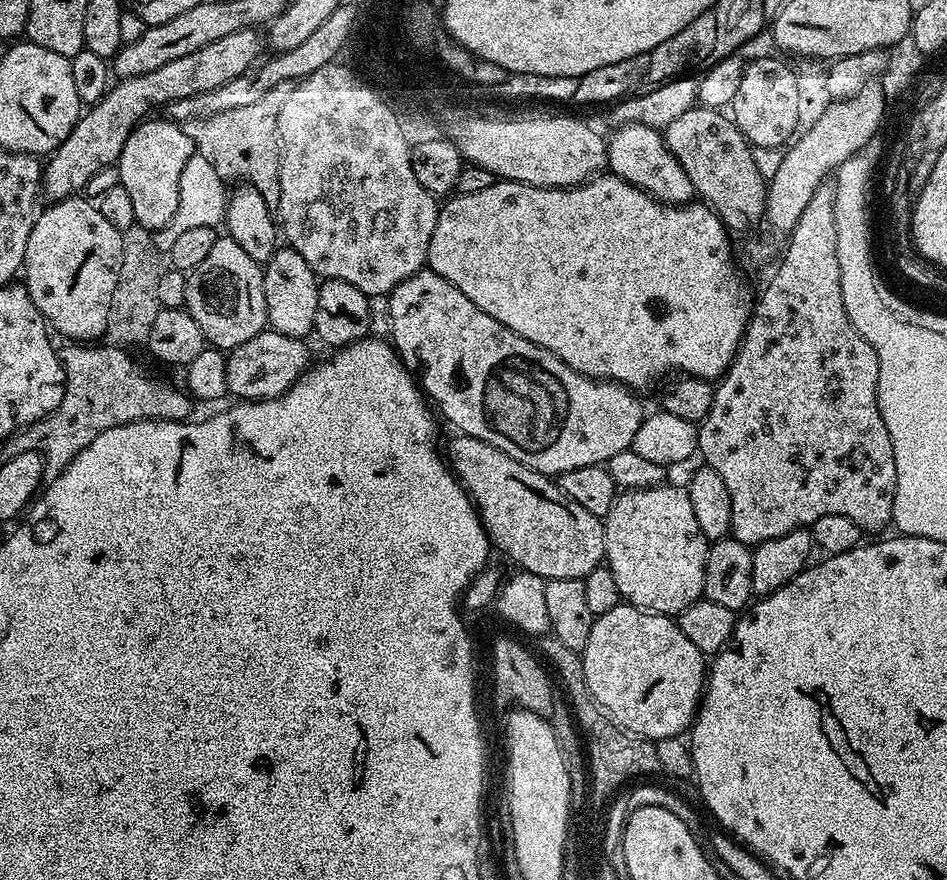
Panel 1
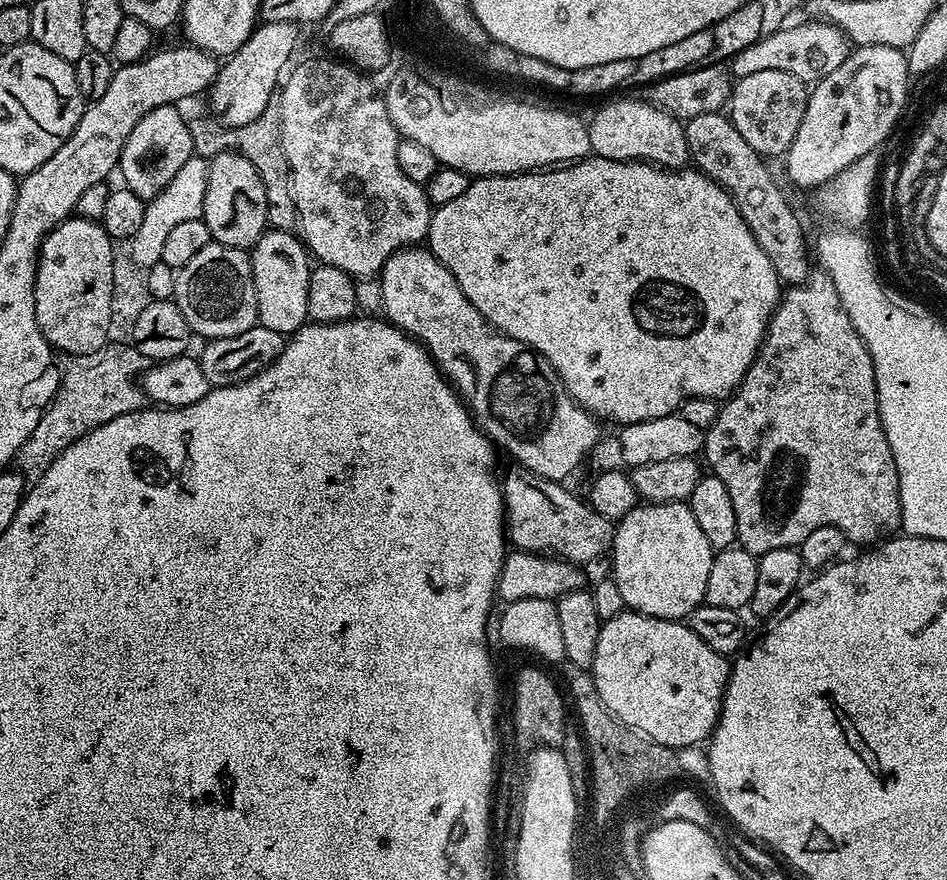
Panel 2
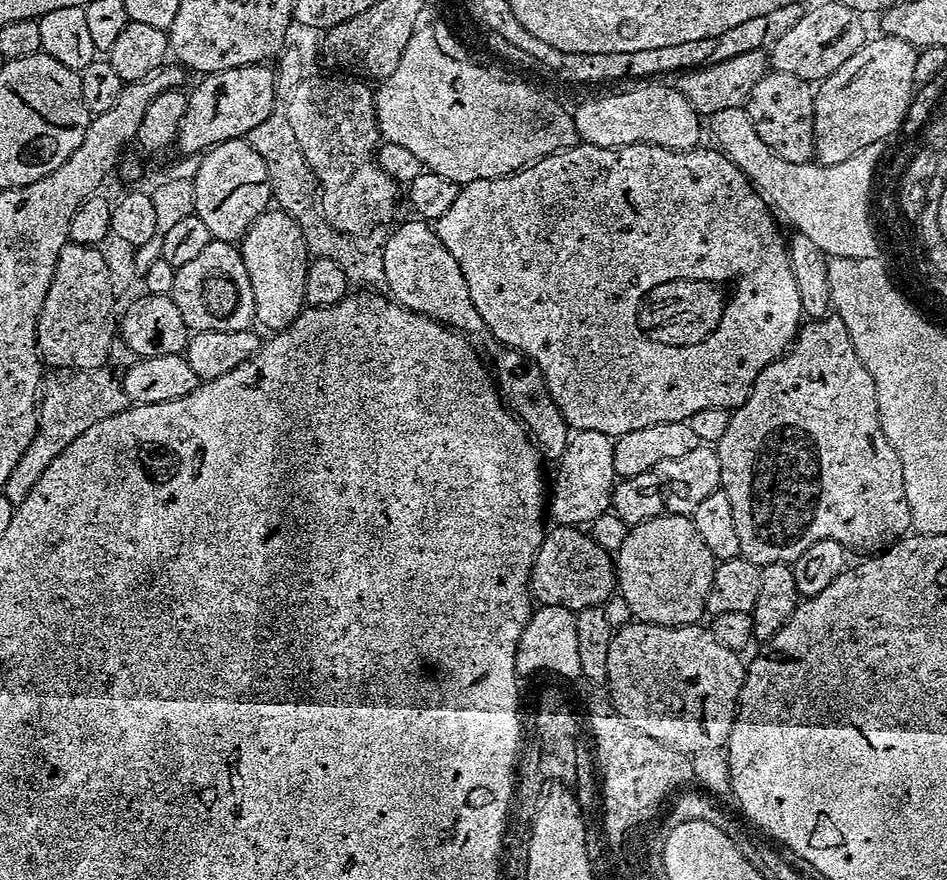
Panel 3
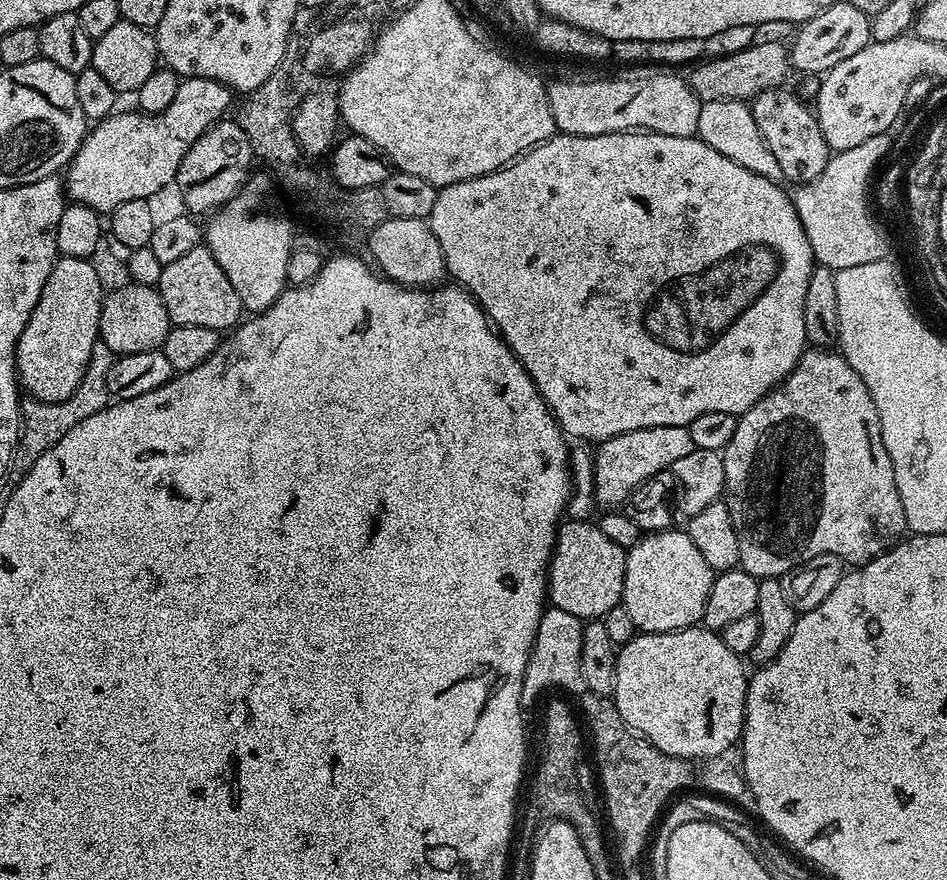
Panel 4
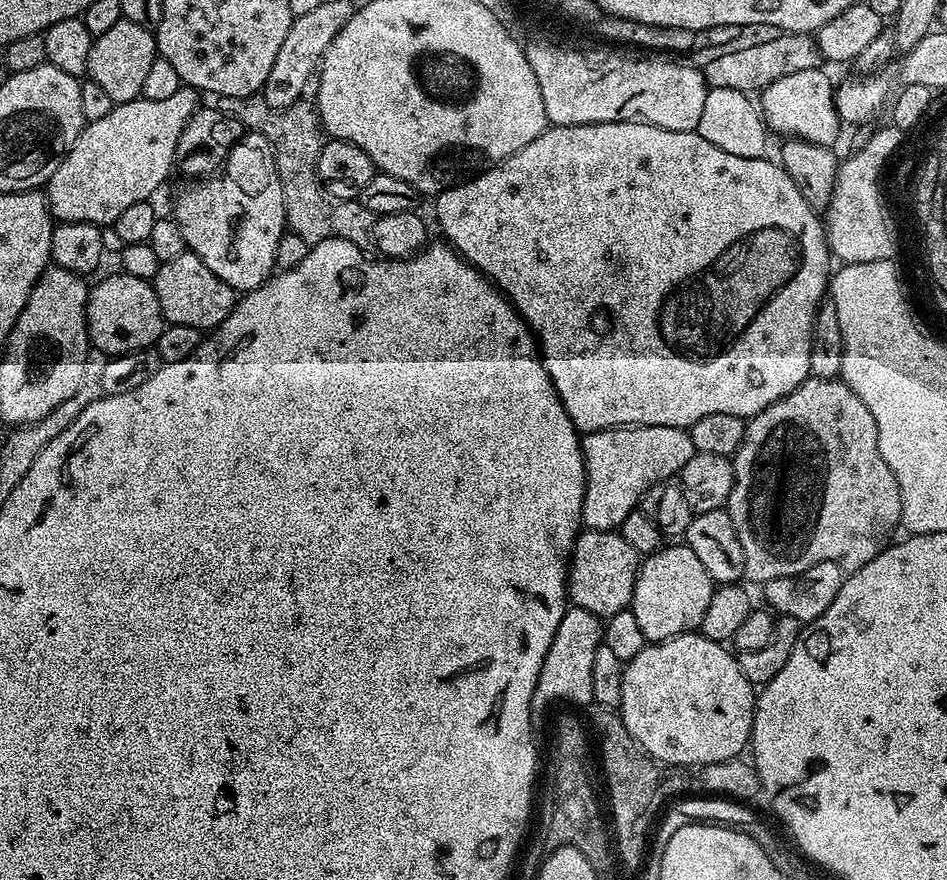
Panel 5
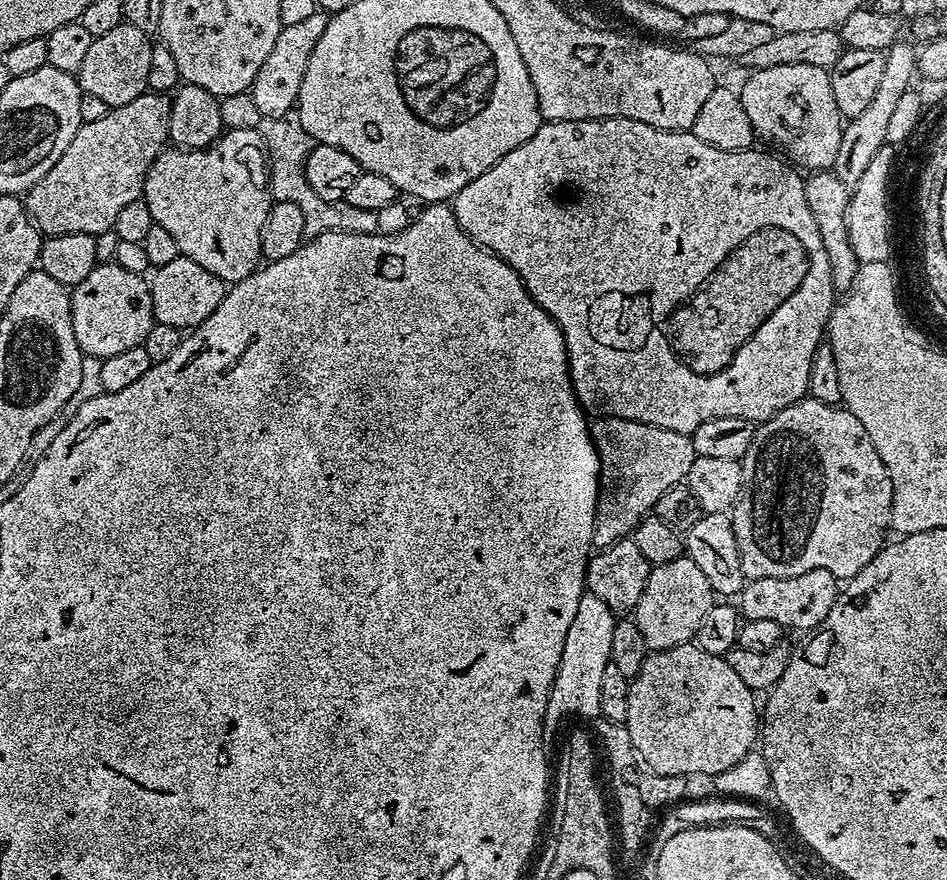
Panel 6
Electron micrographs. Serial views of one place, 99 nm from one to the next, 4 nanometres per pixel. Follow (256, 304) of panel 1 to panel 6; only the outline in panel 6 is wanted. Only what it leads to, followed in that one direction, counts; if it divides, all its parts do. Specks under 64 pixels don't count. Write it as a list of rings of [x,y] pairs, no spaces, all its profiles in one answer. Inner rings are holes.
[[[185,256],[174,258],[174,262],[166,262],[166,266],[155,269],[150,276],[150,287],[153,321],[181,330],[196,328],[210,318],[210,314],[218,310],[218,302],[222,302],[226,291],[223,280],[210,274],[210,270],[205,270],[203,266],[198,266],[198,262],[190,262],[190,258]]]

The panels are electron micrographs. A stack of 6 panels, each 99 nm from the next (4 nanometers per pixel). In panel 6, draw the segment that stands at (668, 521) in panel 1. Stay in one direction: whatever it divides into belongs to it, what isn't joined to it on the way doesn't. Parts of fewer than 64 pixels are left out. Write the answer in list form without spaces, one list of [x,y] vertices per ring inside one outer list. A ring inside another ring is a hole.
[[[686,554],[674,558],[674,562],[657,564],[646,578],[646,590],[634,609],[634,619],[638,630],[642,630],[642,638],[652,652],[661,652],[674,646],[691,644],[698,634],[698,626],[702,626],[702,618],[706,618],[706,610],[714,603],[714,593],[710,582],[706,582],[706,574],[694,566],[694,562]]]

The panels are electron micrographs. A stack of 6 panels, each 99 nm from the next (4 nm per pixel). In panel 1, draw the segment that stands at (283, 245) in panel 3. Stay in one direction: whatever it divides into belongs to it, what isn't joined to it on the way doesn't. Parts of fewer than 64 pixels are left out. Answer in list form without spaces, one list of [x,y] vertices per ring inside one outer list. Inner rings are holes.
[[[287,246],[277,247],[276,252],[263,265],[266,290],[267,327],[278,334],[308,338],[314,332],[314,314],[318,310],[320,284],[314,270],[306,266],[306,258]]]

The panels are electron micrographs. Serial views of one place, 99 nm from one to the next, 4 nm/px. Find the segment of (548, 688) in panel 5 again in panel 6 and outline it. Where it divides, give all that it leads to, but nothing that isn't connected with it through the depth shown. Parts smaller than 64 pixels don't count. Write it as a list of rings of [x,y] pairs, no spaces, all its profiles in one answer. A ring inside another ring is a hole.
[[[586,594],[582,602],[578,602],[574,622],[566,634],[566,646],[562,646],[562,662],[558,662],[558,674],[546,702],[545,733],[552,734],[567,716],[581,716],[589,721],[600,716],[598,701],[602,674],[606,674],[606,666],[612,662],[610,646],[614,643],[617,619],[617,613],[612,612],[610,606],[596,596]]]

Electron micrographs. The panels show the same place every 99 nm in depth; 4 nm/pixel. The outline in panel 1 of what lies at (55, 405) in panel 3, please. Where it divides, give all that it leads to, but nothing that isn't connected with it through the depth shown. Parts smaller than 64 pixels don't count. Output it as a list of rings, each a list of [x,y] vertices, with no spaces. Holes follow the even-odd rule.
[[[68,342],[63,346],[56,349],[60,365],[64,367],[62,402],[58,402],[58,406],[49,416],[45,416],[37,424],[29,424],[22,432],[22,437],[24,436],[23,447],[40,453],[44,460],[44,475],[49,481],[58,478],[58,474],[62,470],[66,470],[68,463],[86,446],[90,446],[90,442],[94,442],[94,438],[98,438],[98,434],[102,434],[114,426],[122,426],[139,420],[182,420],[188,422],[193,419],[193,397],[183,387],[180,387],[181,389],[175,388],[174,385],[167,384],[162,377],[147,372],[128,353],[131,351],[120,346],[96,348],[100,346],[85,346],[80,342]]]

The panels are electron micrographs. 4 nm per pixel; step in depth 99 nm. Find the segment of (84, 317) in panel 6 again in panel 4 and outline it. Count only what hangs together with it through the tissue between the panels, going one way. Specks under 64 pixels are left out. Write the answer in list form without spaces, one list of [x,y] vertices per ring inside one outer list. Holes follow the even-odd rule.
[[[129,282],[104,297],[100,315],[99,343],[110,346],[116,356],[155,352],[161,347],[168,333],[170,321],[168,311],[159,291],[153,286],[142,286]]]

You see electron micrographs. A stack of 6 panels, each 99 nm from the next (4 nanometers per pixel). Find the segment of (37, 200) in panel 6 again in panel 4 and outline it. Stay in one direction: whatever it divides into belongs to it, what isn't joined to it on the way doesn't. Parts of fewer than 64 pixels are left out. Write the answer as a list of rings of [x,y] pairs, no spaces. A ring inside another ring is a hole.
[[[184,78],[181,79],[178,86],[178,94],[174,94],[174,102],[170,102],[170,106],[166,106],[166,110],[161,112],[153,112],[151,114],[139,110],[133,112],[123,112],[117,110],[111,116],[106,117],[105,120],[97,120],[91,125],[90,131],[85,135],[83,142],[80,144],[80,149],[72,155],[72,163],[67,165],[66,173],[66,192],[75,203],[85,204],[101,214],[111,214],[115,208],[122,206],[122,202],[134,202],[135,200],[147,200],[152,194],[157,194],[162,187],[175,181],[178,174],[178,166],[182,162],[182,158],[190,150],[190,146],[194,146],[194,142],[198,142],[198,138],[202,138],[202,134],[208,129],[211,124],[217,124],[219,120],[225,119],[229,115],[228,107],[232,104],[234,93],[232,89],[228,88],[222,82],[214,82],[210,78]]]

